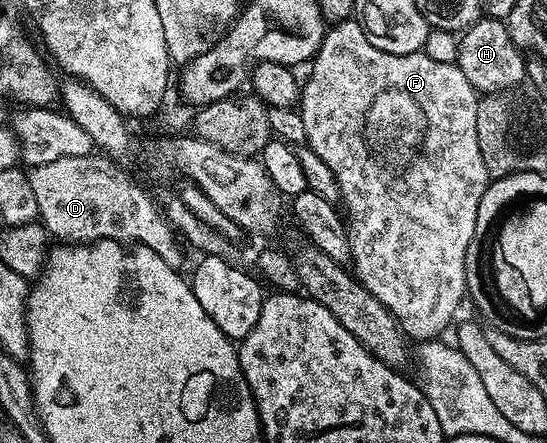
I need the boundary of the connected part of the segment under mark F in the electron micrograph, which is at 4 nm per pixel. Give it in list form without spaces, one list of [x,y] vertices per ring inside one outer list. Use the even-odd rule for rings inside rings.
[[[346,20],[330,25],[325,32],[325,39],[317,50],[316,58],[308,67],[309,79],[304,79],[301,88],[299,111],[304,123],[307,145],[314,150],[331,168],[341,193],[340,205],[349,227],[349,257],[351,270],[357,281],[397,317],[401,331],[410,340],[433,340],[449,326],[449,321],[457,314],[461,301],[466,301],[465,261],[467,260],[467,244],[471,244],[475,236],[475,216],[479,216],[479,200],[483,200],[483,192],[490,184],[487,164],[483,164],[483,152],[479,152],[479,132],[475,132],[475,116],[477,115],[477,99],[479,91],[469,83],[467,76],[455,64],[439,64],[439,60],[431,60],[424,52],[415,54],[392,54],[383,52],[367,40],[361,23]]]

